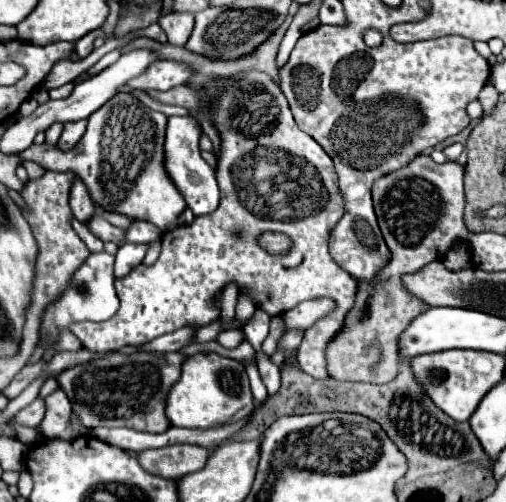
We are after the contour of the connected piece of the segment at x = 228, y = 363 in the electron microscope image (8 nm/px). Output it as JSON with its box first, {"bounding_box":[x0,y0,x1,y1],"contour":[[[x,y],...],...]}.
{"bounding_box":[166,351,254,429],"contour":[[[214,351],[186,357],[182,363],[180,379],[172,385],[166,397],[166,417],[170,423],[190,429],[210,429],[226,423],[236,423],[248,417],[252,409],[254,401],[244,365],[234,359],[220,357]]]}

